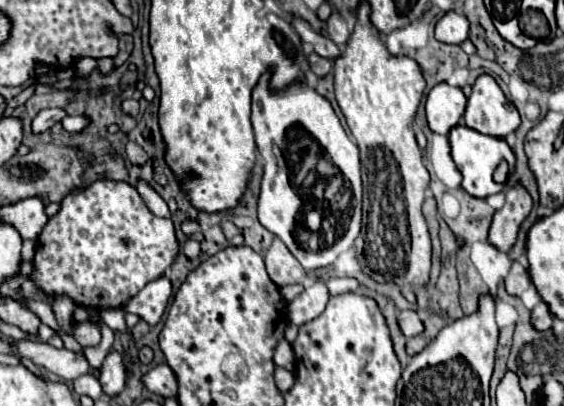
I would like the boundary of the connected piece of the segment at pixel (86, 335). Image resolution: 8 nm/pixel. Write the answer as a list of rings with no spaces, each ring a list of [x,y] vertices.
[[[87,321],[87,323],[75,323],[75,339],[79,341],[81,347],[95,347],[101,341],[101,331],[95,323]]]

